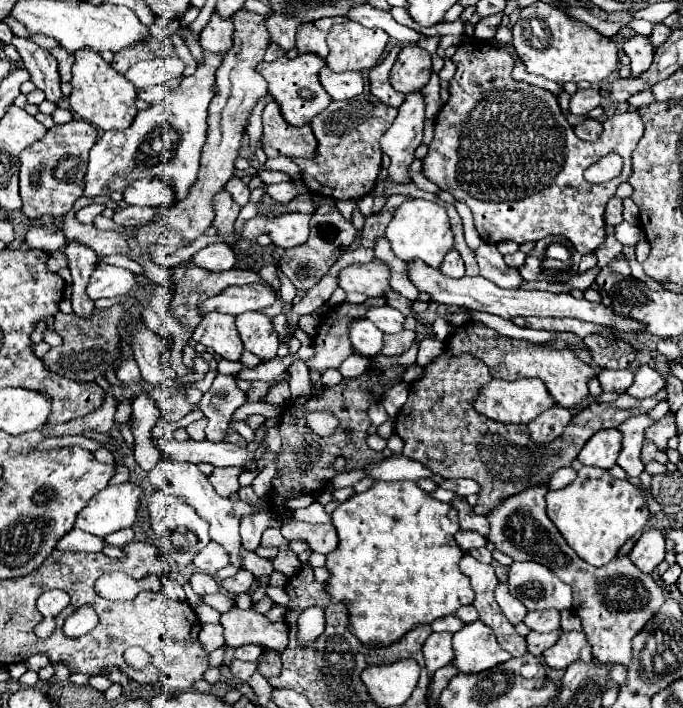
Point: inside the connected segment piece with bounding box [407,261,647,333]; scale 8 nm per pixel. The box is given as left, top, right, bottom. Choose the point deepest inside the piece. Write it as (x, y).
(474, 293)

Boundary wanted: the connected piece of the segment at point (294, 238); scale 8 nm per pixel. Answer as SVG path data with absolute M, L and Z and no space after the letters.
M289 213L289 215L279 215L279 217L265 217L265 215L255 215L245 221L241 229L241 239L255 241L261 233L269 235L273 245L281 249L297 247L303 245L309 237L309 215L301 213Z

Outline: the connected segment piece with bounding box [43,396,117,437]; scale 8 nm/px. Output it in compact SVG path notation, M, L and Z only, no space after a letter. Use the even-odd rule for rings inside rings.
M107 396L97 411L93 411L85 417L61 423L61 425L45 425L43 435L45 437L65 437L65 435L83 435L87 431L97 431L97 433L107 435L113 427L113 413L116 411L115 399Z

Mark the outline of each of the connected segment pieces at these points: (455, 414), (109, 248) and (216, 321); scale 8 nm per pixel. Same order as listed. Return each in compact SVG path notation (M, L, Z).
M441 353L423 369L423 375L411 383L409 399L395 419L395 433L405 443L405 457L419 461L445 479L467 477L481 485L479 501L473 507L477 515L487 515L493 505L527 489L529 485L549 481L557 469L571 465L571 461L579 455L579 449L597 431L617 427L627 417L647 413L659 401L667 399L665 387L657 391L655 397L641 401L629 393L621 393L613 403L595 403L573 415L563 435L549 445L533 445L527 435L527 425L495 423L473 409L473 397L487 381L491 381L489 371L475 357L453 357Z
M97 196L94 198L80 197L78 198L73 209L63 217L61 221L61 231L65 233L65 241L67 243L81 243L89 249L93 249L97 255L113 255L113 253L121 253L127 255L129 245L125 241L125 237L121 233L115 231L101 231L95 225L83 225L75 219L75 212L85 206L93 203L105 204L110 201L108 196Z
M207 313L193 333L195 343L205 345L223 359L239 361L243 353L241 339L237 337L235 317L225 313Z

